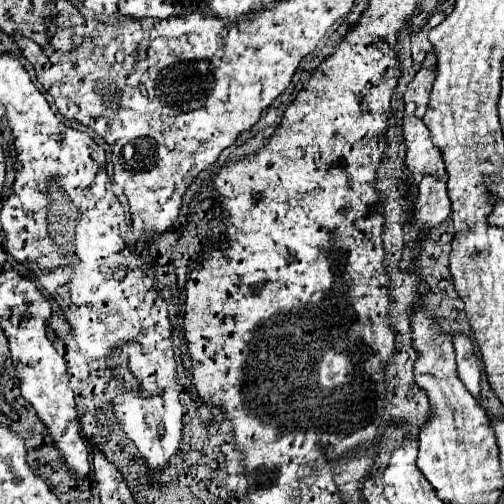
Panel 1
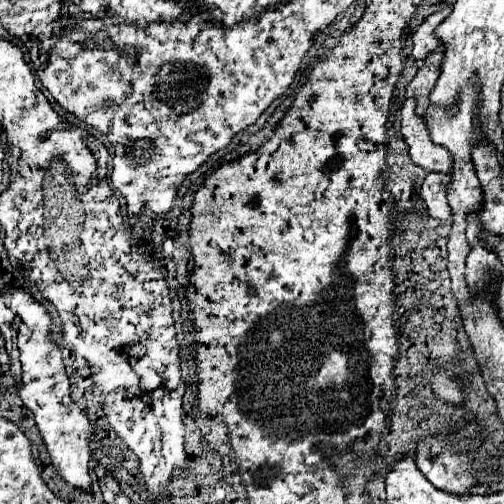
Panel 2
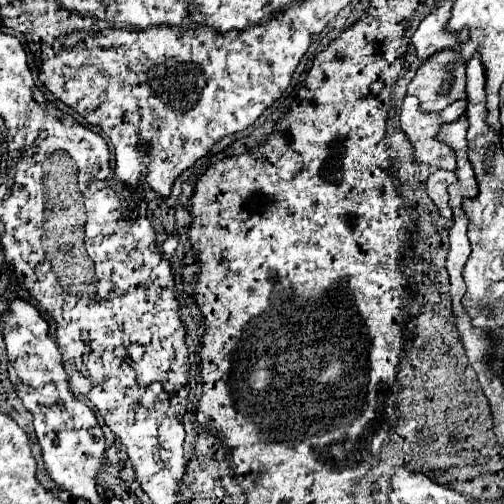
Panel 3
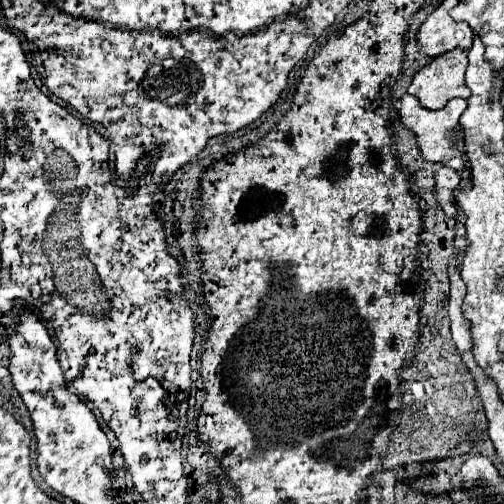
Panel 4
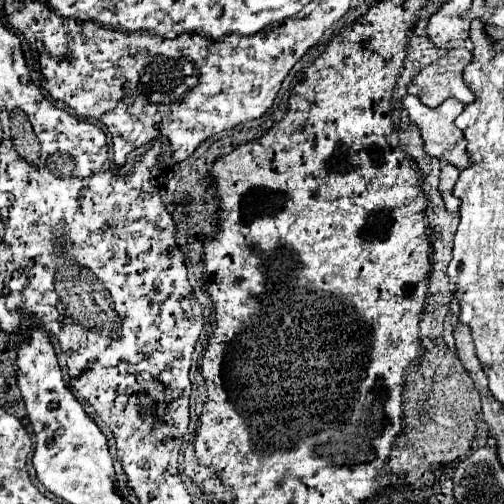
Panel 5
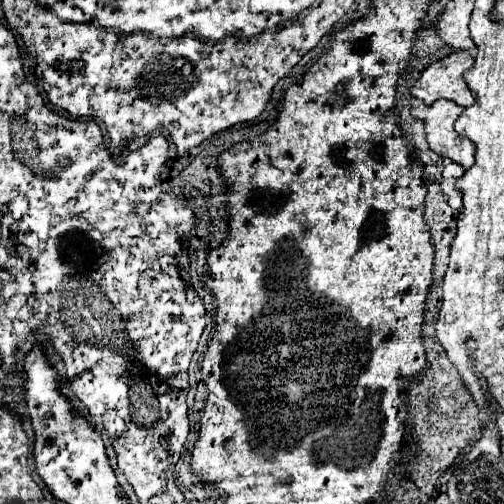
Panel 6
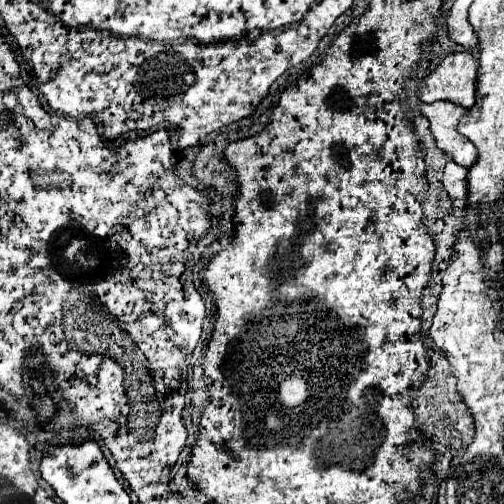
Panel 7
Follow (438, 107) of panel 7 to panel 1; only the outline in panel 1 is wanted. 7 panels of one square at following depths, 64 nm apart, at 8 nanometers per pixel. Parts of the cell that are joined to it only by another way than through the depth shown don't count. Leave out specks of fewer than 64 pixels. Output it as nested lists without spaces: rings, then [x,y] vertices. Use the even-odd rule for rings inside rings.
[[[406,104],[404,108],[404,142],[408,146],[406,154],[406,166],[412,172],[422,172],[422,174],[432,174],[442,178],[446,174],[444,158],[442,152],[430,142],[428,128],[420,118],[414,116],[414,104]]]

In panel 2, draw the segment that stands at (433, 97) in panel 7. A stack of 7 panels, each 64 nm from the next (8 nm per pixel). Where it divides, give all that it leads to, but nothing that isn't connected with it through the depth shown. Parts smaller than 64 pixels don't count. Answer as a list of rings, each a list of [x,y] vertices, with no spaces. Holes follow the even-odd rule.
[[[432,52],[420,66],[414,80],[406,86],[406,96],[418,100],[418,106],[416,106],[418,116],[424,116],[430,108],[434,108],[430,102],[430,92],[436,86],[436,80],[442,72],[442,60],[444,60],[442,52]]]

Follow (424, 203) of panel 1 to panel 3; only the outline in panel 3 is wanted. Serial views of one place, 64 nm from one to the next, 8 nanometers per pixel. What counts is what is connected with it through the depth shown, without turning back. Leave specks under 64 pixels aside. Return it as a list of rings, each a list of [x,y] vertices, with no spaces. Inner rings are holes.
[[[434,170],[428,178],[428,196],[434,200],[436,208],[440,210],[440,216],[450,218],[452,208],[448,206],[448,186],[456,184],[456,174],[448,170]]]

